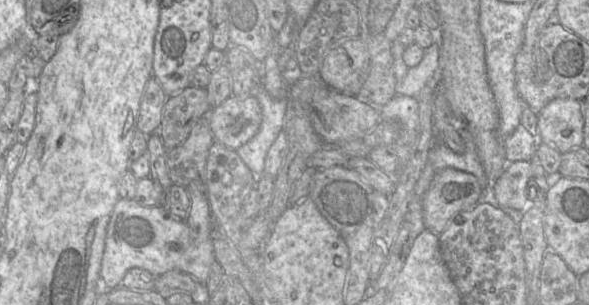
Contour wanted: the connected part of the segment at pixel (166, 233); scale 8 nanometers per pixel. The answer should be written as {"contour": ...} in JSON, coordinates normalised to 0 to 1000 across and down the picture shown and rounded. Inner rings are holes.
{"contour":[[[204,649],[182,738],[170,902],[175,931],[192,948],[205,938],[214,892],[228,875],[246,882],[261,905],[306,885],[350,938],[363,852],[358,780],[329,784],[316,728],[290,708],[280,675],[248,679],[229,656]]]}

